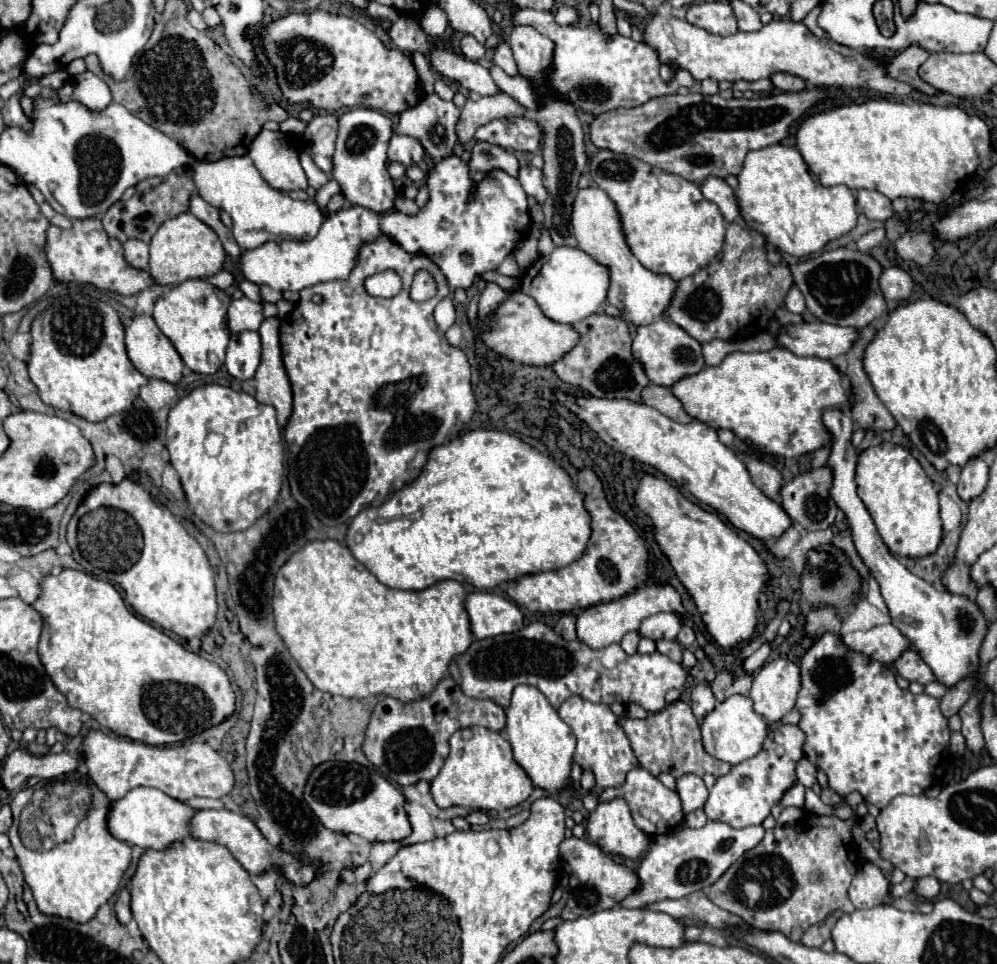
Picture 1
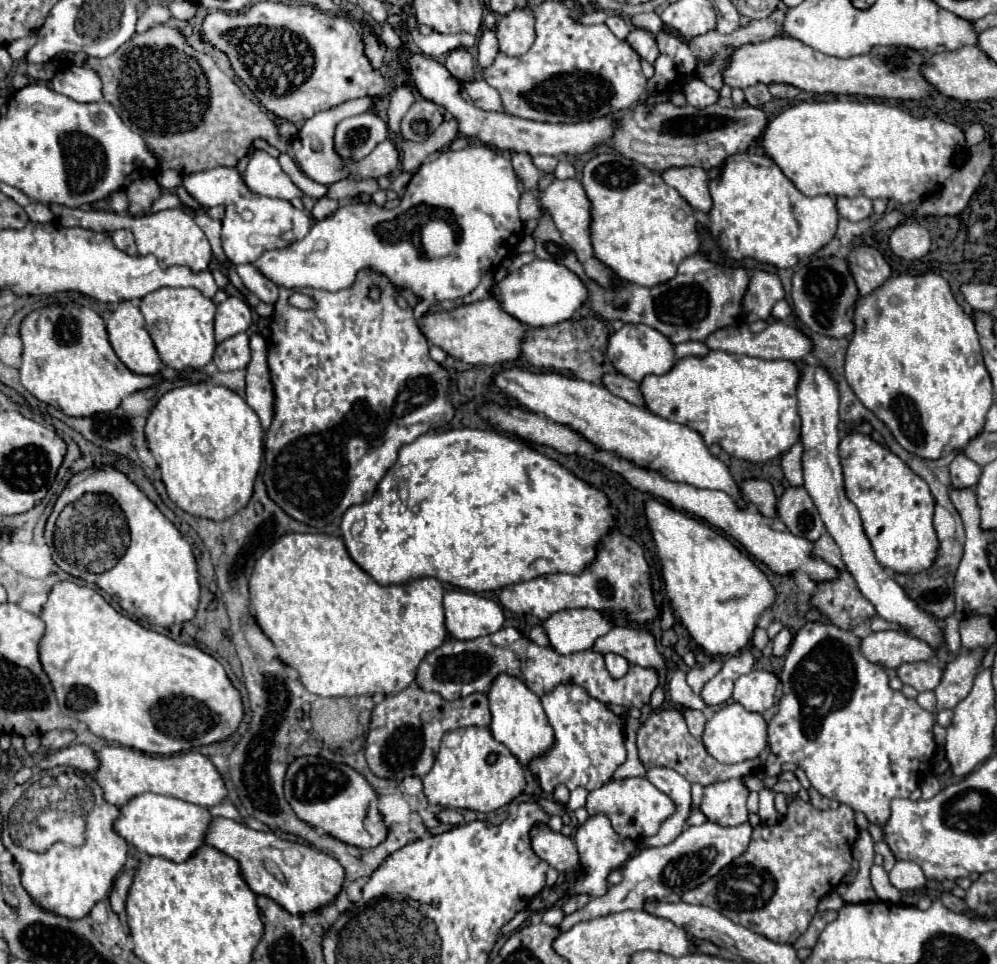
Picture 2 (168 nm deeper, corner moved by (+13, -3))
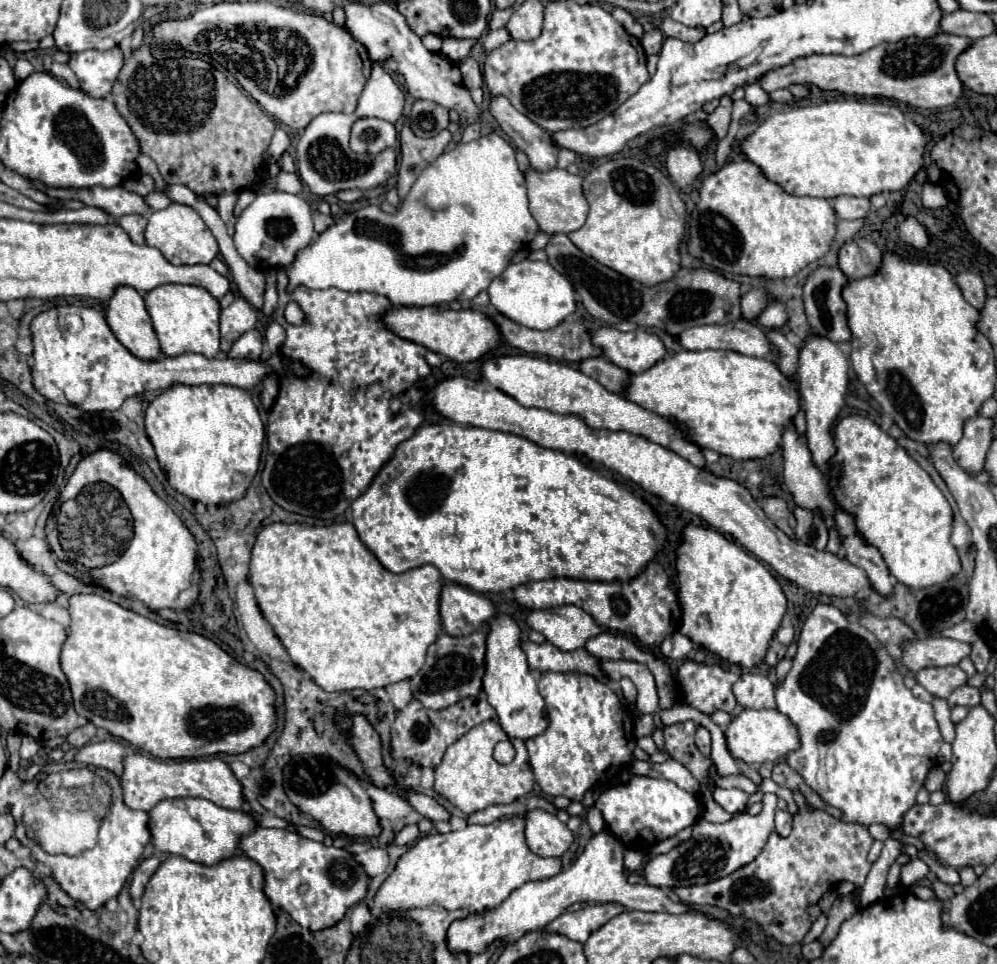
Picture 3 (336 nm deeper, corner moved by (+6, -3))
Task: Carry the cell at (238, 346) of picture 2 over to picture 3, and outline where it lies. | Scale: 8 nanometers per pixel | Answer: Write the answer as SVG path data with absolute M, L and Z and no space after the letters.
M249 330L239 340L235 340L235 344L227 352L227 356L241 358L241 360L259 360L261 358L261 344L263 344L261 334L257 330Z

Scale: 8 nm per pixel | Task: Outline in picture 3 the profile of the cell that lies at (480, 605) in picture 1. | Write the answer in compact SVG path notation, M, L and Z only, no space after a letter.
M447 584L441 590L439 614L449 636L469 636L469 632L485 630L489 620L497 616L497 608L491 600L465 586Z

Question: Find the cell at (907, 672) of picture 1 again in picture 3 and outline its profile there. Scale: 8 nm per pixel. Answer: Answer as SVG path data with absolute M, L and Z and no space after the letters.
M943 666L943 668L923 668L915 674L915 680L929 690L933 696L947 698L957 686L965 684L967 674L959 666Z

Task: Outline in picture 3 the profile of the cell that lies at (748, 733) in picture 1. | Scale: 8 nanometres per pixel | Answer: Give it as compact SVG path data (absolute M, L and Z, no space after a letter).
M741 710L741 714L737 714L727 726L725 740L731 756L747 764L775 762L799 746L797 728L777 710Z

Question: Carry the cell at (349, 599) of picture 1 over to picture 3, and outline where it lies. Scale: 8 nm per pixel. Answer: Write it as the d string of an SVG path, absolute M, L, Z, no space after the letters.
M277 522L277 524L265 526L257 534L257 542L255 542L253 552L251 552L249 582L255 590L255 598L259 602L259 608L263 612L265 620L273 626L275 634L285 644L291 660L299 668L303 668L313 678L313 682L317 686L321 686L325 692L347 692L347 690L355 690L355 688L373 690L373 688L385 688L389 684L413 678L421 670L421 664L425 664L425 652L427 652L429 644L433 644L433 640L437 640L437 636L441 632L441 616L437 612L437 604L439 604L439 596L441 596L443 586L441 586L439 570L433 568L431 564L407 570L403 574L393 574L393 572L385 570L379 564L379 560L365 548L365 544L357 536L357 530L349 522L333 524L333 526L299 526L299 524Z

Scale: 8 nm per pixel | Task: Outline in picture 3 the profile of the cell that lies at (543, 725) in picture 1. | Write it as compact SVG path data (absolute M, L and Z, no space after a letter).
M497 614L495 618L489 620L491 632L487 636L487 670L483 678L483 690L487 694L489 704L497 712L497 720L503 728L503 732L509 738L521 738L521 740L531 740L533 736L539 736L545 732L549 726L549 718L545 712L545 700L539 694L537 680L533 678L525 652L519 648L519 628L513 618L505 614Z

